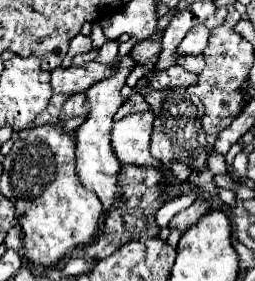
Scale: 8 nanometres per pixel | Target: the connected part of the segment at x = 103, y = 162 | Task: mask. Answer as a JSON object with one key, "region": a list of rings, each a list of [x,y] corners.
{"region":[[[126,56],[126,58],[122,58],[122,62],[118,62],[118,74],[112,74],[110,78],[104,78],[102,82],[96,82],[90,90],[86,90],[90,112],[88,112],[86,122],[74,132],[76,134],[76,172],[82,180],[82,184],[92,188],[98,194],[98,198],[104,206],[104,214],[110,212],[114,202],[122,204],[122,190],[118,188],[118,174],[120,174],[122,166],[112,152],[110,130],[114,124],[114,120],[112,120],[114,114],[118,112],[118,108],[124,102],[124,98],[120,96],[120,88],[126,84],[126,78],[130,76],[134,66],[136,66],[136,62],[130,56]]]}

